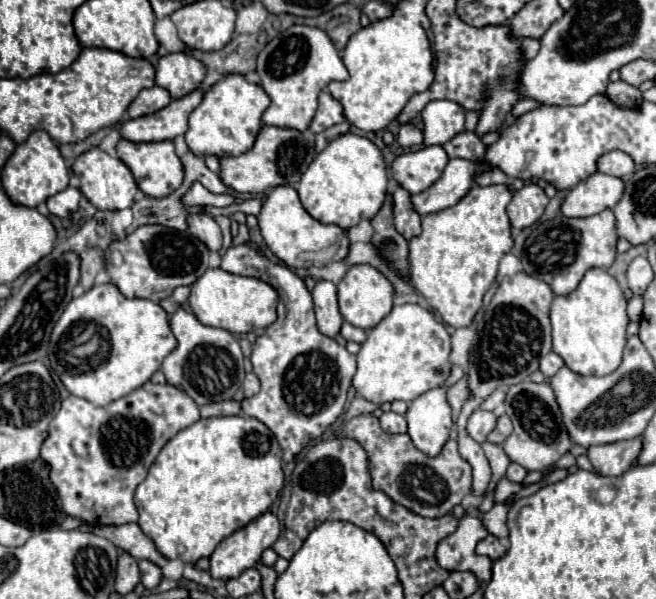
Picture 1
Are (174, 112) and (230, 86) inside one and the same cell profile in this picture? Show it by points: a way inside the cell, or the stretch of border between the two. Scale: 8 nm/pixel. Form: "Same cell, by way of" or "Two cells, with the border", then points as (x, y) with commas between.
Two cells, with the border (185, 135), (189, 128), (188, 124), (190, 114), (202, 103), (205, 92)

